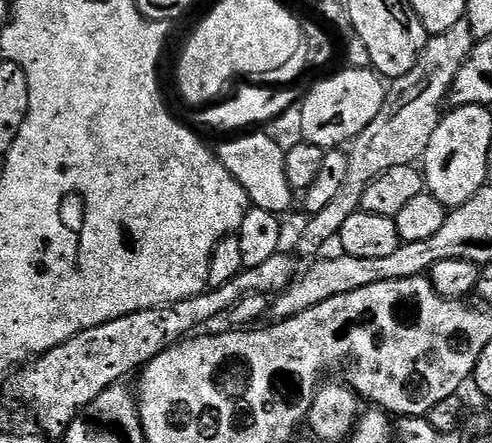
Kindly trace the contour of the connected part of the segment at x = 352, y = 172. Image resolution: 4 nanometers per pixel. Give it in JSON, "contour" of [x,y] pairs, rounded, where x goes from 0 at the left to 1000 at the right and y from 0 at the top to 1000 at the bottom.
{"contour":[[[949,43],[931,47],[907,72],[876,79],[841,153],[823,172],[799,178],[791,187],[768,260],[760,262],[760,271],[711,325],[705,341],[703,413],[681,438],[679,451],[671,451],[671,460],[654,470],[654,479],[624,494],[626,503],[610,528],[610,549],[602,555],[604,576],[648,576],[657,567],[650,562],[673,537],[677,544],[689,530],[695,506],[703,506],[703,497],[730,476],[744,420],[776,388],[801,377],[843,372],[860,359],[874,309],[880,307],[898,264],[898,246],[892,242],[904,237],[923,174],[949,135],[965,97],[967,88]]]}

